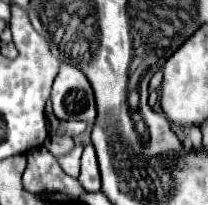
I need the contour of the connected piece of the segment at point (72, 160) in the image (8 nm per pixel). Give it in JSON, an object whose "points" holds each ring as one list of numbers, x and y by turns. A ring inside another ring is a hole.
{"points":[[77,142,77,146,75,146,67,156,59,158,61,168,63,168,69,176,73,176,73,178,77,178,80,173,81,152,83,152,83,144,79,144,79,142]]}

